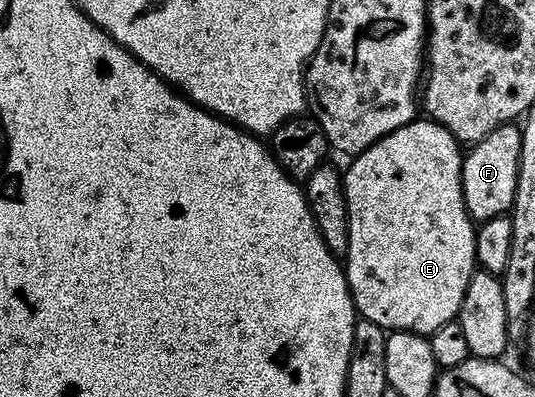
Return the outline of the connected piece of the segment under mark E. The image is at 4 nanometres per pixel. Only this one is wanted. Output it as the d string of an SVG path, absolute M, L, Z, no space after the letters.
M418 117L412 123L395 129L385 135L377 143L372 143L366 151L352 156L350 165L343 171L343 186L345 188L345 204L349 214L349 254L344 260L345 276L349 282L349 291L353 294L353 304L357 307L357 314L367 321L375 321L375 325L389 331L413 331L416 335L430 336L443 325L454 322L463 305L463 293L467 293L467 285L471 281L477 267L475 257L474 220L469 218L465 202L463 201L463 185L461 184L461 160L463 158L462 144L443 125L433 122L428 117Z

